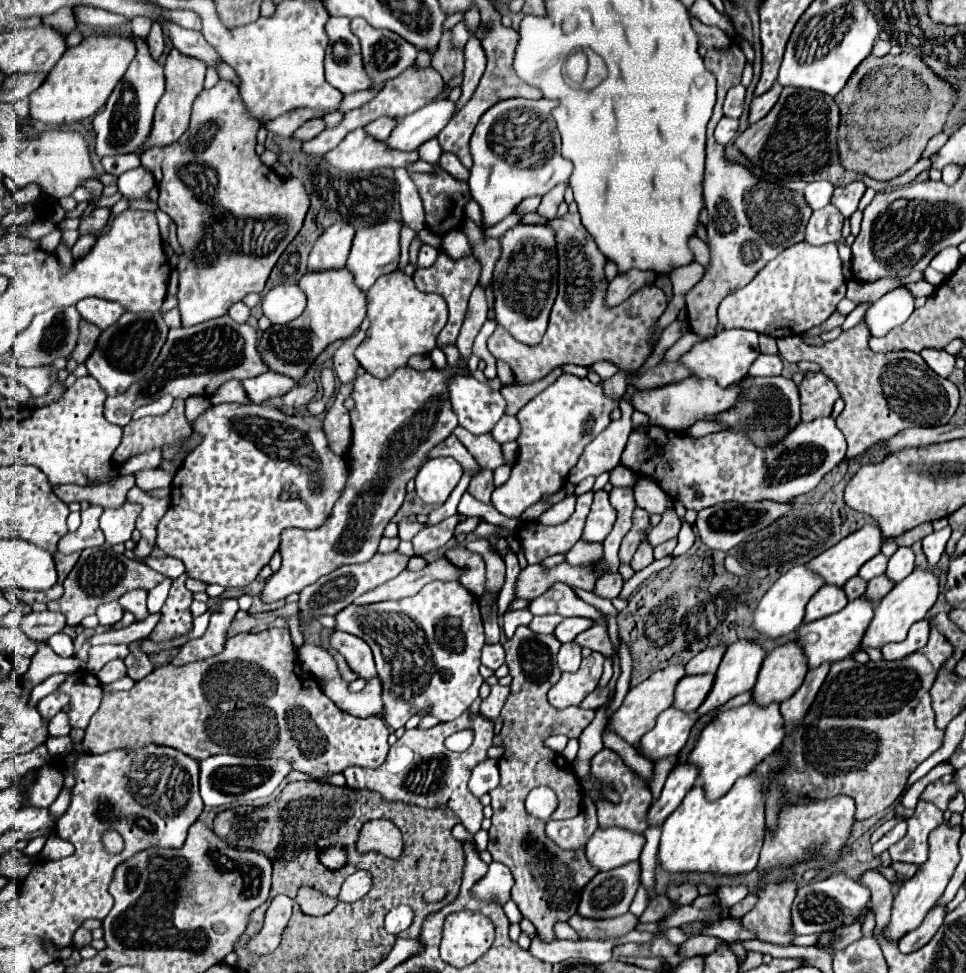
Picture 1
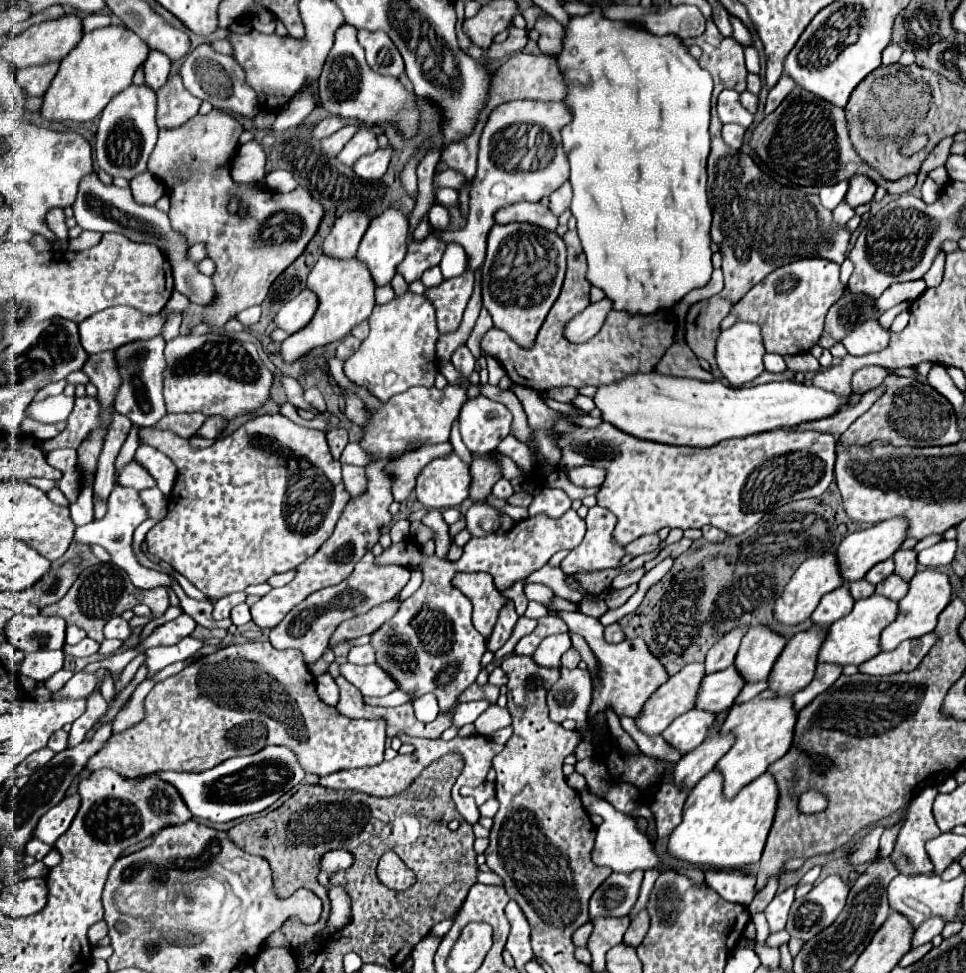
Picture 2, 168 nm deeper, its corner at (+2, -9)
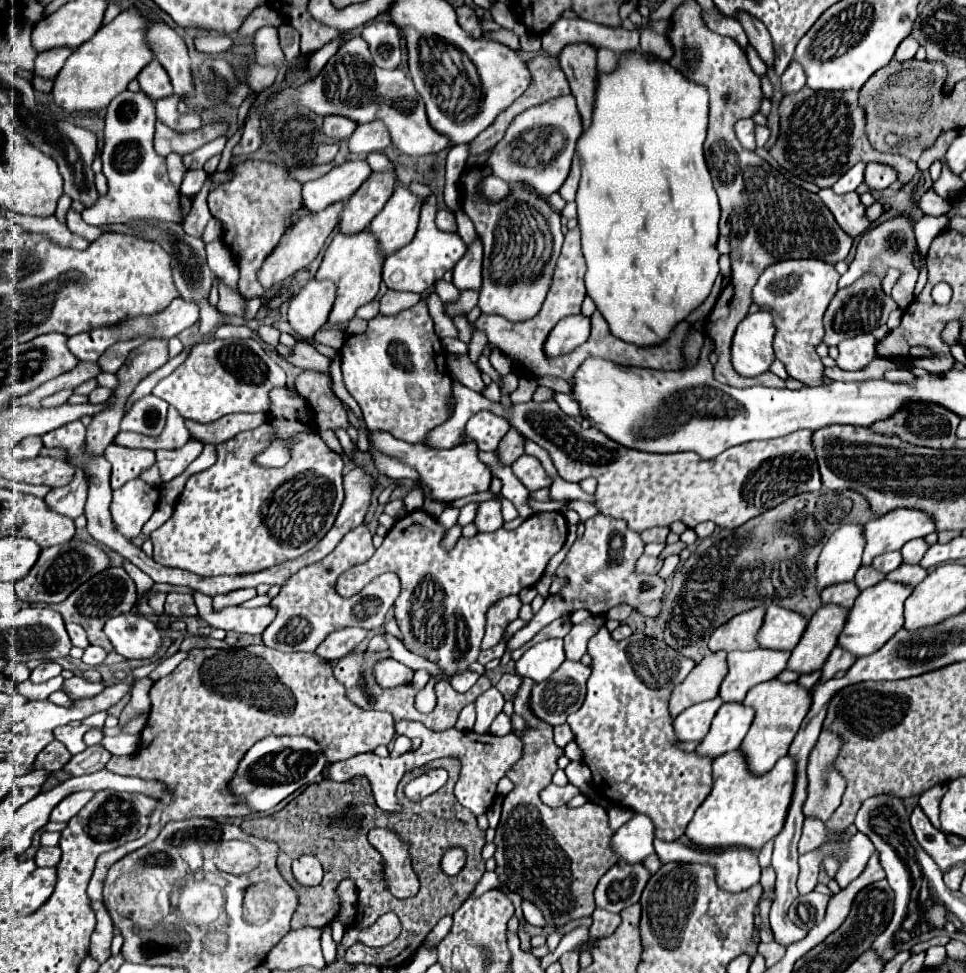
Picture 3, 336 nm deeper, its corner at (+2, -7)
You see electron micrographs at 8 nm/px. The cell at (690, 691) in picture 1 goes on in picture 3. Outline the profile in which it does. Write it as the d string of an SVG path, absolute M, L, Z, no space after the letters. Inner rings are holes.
M731 651L727 655L729 671L721 683L719 697L725 703L741 703L747 691L763 681L775 679L787 665L789 653L787 651Z

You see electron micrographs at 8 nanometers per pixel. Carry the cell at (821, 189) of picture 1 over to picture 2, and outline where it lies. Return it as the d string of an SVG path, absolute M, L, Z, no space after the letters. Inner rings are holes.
M849 179L839 181L837 185L831 185L831 187L821 187L819 197L827 209L835 209L845 199L847 189L849 189Z

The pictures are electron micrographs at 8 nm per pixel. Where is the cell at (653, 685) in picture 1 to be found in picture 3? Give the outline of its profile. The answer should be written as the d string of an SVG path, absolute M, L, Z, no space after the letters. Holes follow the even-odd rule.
M725 653L707 655L701 663L693 667L693 671L685 677L685 681L671 691L669 699L671 717L675 719L683 709L717 697L719 685L725 675L727 675Z

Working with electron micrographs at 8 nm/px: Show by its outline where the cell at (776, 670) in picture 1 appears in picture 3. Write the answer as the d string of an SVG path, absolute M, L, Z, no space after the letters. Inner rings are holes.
M821 605L821 609L811 617L799 645L791 651L787 669L799 675L813 673L823 667L825 659L837 645L837 637L845 625L847 609L837 605Z

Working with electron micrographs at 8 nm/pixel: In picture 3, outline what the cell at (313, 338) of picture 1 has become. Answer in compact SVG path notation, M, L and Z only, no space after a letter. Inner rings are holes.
M361 231L359 235L351 235L351 237L337 233L331 239L331 243L323 255L323 263L315 275L315 279L333 281L337 287L337 297L335 297L333 309L329 313L327 327L351 321L359 307L363 307L375 299L375 295L379 291L379 283L381 283L381 267L383 267L383 263L381 263L379 251L377 251L377 241L371 237L369 231Z

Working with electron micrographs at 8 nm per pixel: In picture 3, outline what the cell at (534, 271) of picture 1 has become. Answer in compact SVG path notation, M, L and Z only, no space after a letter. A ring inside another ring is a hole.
M485 167L465 171L461 177L463 203L461 207L471 217L477 233L483 239L483 285L479 291L479 309L487 315L501 315L513 323L535 317L551 287L555 263L561 253L563 233L559 213L549 203L527 187L515 187L507 199L497 205L487 205L483 197L473 195L479 179L489 175ZM541 249L551 249L551 259L541 259Z

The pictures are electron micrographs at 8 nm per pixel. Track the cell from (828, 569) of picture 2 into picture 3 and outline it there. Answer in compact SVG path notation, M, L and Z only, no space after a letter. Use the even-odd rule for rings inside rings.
M843 525L829 537L815 569L819 591L833 583L853 581L853 575L861 567L863 543L863 527L859 525Z

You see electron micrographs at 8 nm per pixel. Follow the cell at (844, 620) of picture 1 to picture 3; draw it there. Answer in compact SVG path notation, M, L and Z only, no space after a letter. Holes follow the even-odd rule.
M887 579L875 587L869 587L867 591L861 591L855 599L855 605L847 613L847 621L837 639L837 645L855 657L879 651L891 639L891 635L903 627L903 603L911 591L913 587L901 587L901 583L891 583Z

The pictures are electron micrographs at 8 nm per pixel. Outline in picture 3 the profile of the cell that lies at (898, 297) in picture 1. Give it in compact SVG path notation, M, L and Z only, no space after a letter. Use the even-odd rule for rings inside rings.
M871 333L845 339L843 343L839 343L837 365L847 371L863 369L875 357L875 345L877 339Z

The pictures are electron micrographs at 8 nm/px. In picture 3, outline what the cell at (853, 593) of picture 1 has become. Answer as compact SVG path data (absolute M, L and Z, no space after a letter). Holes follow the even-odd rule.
M869 565L869 567L861 567L861 569L855 573L855 579L853 579L853 581L855 581L855 585L859 587L859 591L863 591L863 589L867 589L867 587L873 587L873 585L881 583L883 579L885 579L885 575Z

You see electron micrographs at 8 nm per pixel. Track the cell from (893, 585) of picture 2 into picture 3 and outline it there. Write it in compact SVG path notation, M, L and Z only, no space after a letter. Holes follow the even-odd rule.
M903 563L895 571L887 573L889 581L901 583L901 585L911 585L911 587L919 585L925 577L927 577L927 569L923 569L919 565L907 565L907 563Z

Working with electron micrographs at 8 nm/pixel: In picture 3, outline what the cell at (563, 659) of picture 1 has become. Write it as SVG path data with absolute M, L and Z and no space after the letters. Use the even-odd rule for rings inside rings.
M593 617L571 627L571 631L565 637L565 655L569 661L579 661L583 657L583 653L587 651L589 637L595 635L601 625L603 625L603 619Z

